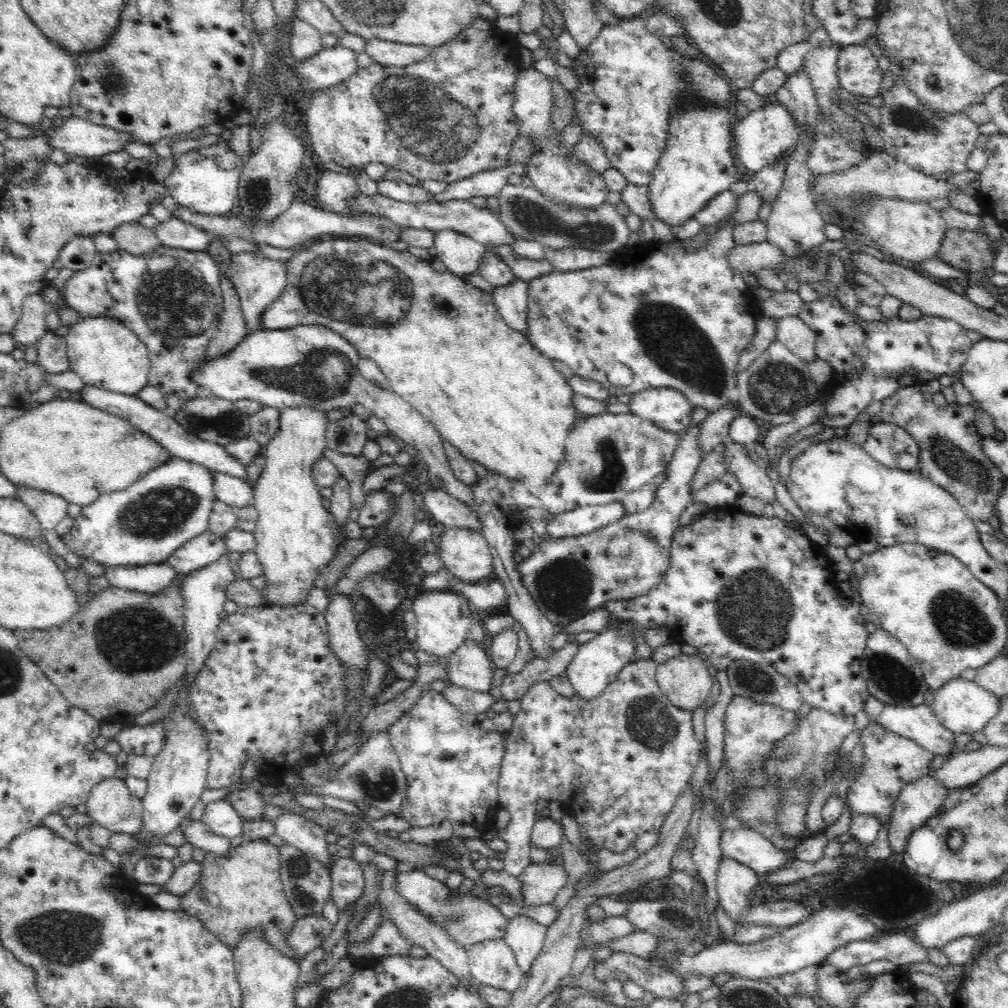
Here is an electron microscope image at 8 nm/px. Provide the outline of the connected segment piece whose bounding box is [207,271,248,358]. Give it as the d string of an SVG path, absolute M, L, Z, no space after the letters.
M220 272L219 285L222 293L222 315L219 317L218 329L209 341L207 358L230 352L248 334L241 300L228 273Z

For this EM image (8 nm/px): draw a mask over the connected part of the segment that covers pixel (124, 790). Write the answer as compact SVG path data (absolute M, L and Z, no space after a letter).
M110 776L92 787L87 801L87 813L94 823L101 824L113 833L136 834L142 831L142 802L133 796L124 780Z

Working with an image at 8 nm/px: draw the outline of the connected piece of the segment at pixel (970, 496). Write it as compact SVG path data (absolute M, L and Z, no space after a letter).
M919 385L898 388L892 396L884 398L881 403L879 412L881 422L894 423L900 428L906 429L906 432L910 433L918 443L918 468L922 476L929 478L934 484L954 495L970 520L989 523L992 518L998 518L995 504L1004 488L1005 478L1000 469L983 451L981 442L984 436L980 436L975 427L976 415L972 405L964 406L955 402L954 404L946 403L946 406L940 408L920 390Z

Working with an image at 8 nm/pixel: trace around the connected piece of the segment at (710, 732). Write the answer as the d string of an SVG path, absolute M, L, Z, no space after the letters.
M718 671L716 678L720 683L720 695L718 700L712 708L709 709L708 714L705 715L705 728L706 728L706 740L707 740L707 758L709 773L708 777L714 778L723 756L723 740L725 737L724 719L725 712L728 708L730 699L735 695L732 687L729 685L727 673L724 671Z

